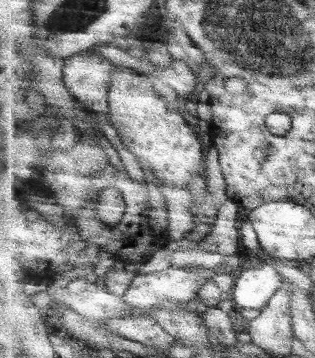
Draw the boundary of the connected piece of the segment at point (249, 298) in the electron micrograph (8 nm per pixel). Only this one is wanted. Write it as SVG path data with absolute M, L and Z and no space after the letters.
M272 264L241 271L239 278L234 280L230 291L230 299L241 308L263 310L269 299L281 288L283 277Z

